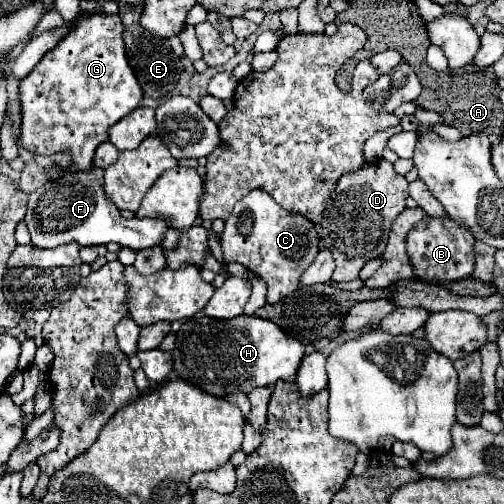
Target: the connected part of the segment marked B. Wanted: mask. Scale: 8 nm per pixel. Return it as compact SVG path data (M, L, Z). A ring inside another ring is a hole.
M448 217L422 221L408 233L408 241L406 241L408 255L412 259L418 279L424 279L430 283L466 279L474 267L472 245L474 245L472 233Z

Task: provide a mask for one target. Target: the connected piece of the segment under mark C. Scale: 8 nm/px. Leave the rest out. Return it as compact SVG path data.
M252 191L236 203L232 215L226 219L220 243L226 263L242 263L248 271L268 283L268 303L278 303L280 299L294 293L298 289L300 275L320 251L316 225L302 215L282 209L272 199L272 195L264 191Z

